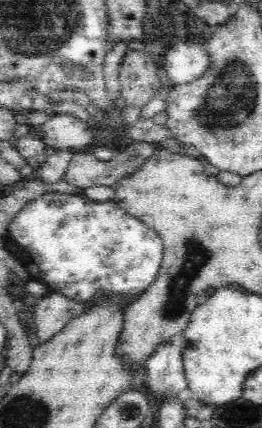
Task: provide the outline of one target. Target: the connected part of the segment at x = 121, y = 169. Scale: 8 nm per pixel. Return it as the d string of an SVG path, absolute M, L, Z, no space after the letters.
M133 142L110 161L99 161L91 153L73 153L64 180L81 191L97 185L114 187L143 166L156 152L155 143Z

